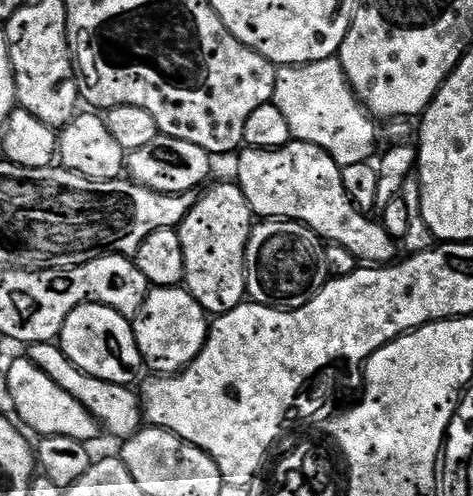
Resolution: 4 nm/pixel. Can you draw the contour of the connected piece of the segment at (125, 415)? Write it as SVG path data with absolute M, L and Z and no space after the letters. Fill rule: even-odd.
M57 342L52 343L32 343L28 347L28 357L64 393L72 393L76 401L80 401L90 410L94 419L98 420L101 430L110 435L115 435L118 441L131 439L137 431L142 430L144 426L144 414L142 412L142 401L139 392L133 386L125 387L124 385L112 385L112 381L100 381L100 377L92 377L84 373L63 353L61 346Z

